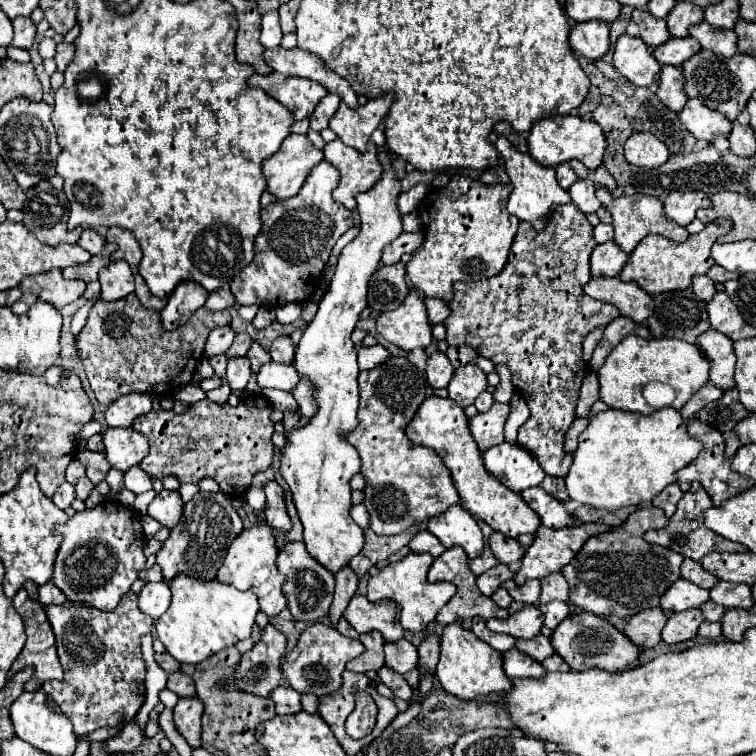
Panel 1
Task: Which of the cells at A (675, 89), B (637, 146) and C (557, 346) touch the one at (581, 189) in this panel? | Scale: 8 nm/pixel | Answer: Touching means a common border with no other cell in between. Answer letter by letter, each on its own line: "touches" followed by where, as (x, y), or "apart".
A: apart
B: apart
C: touches (578, 208)

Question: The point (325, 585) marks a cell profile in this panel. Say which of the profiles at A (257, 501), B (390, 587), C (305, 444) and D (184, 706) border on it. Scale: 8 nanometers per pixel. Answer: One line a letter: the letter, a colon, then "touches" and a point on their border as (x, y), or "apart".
A: apart
B: apart
C: touches (317, 559)
D: apart

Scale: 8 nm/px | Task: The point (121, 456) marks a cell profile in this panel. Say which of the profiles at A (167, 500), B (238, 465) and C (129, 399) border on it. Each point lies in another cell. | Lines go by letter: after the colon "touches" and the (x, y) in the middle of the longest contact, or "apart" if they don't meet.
A: apart
B: touches (145, 438)
C: touches (120, 427)

